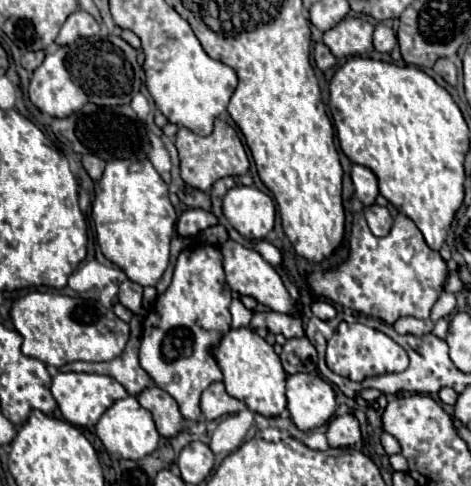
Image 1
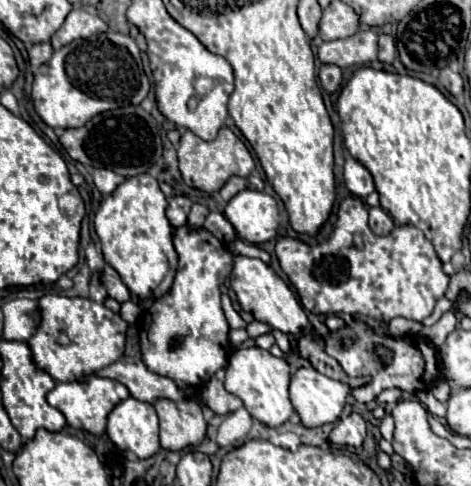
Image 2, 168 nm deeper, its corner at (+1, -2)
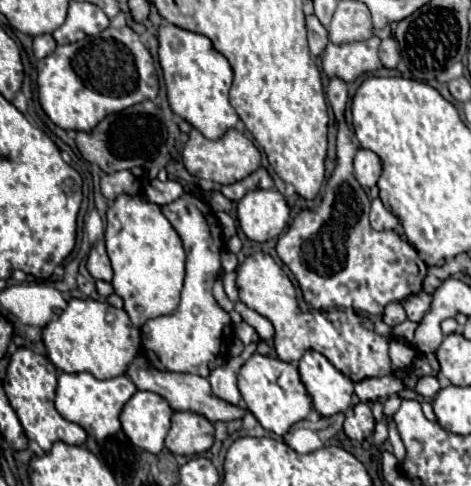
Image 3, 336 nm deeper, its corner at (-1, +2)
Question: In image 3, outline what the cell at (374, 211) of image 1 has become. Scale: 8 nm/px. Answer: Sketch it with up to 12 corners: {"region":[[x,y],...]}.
{"region":[[372,200],[370,224],[374,230],[400,230],[398,218]]}

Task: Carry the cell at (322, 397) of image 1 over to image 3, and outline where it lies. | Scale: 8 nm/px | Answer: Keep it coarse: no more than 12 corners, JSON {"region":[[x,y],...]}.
{"region":[[308,350],[298,370],[318,414],[352,404],[354,382]]}

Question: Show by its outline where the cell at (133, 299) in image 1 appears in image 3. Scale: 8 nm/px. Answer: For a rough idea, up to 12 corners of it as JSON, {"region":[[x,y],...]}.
{"region":[[96,242],[88,256],[88,272],[110,282],[112,268],[104,242]]}

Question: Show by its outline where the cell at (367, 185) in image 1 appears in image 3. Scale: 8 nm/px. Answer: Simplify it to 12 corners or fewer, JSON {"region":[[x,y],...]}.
{"region":[[372,150],[354,156],[356,178],[364,188],[376,186],[382,162]]}

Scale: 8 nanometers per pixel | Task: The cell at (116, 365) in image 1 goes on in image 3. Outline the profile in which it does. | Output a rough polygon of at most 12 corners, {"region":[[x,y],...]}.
{"region":[[136,356],[126,372],[138,390],[156,392],[174,410],[210,422],[242,418],[248,410],[210,396],[196,374],[152,368]]}

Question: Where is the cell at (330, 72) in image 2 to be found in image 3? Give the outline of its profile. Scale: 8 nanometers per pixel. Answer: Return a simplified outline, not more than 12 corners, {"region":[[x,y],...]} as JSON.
{"region":[[346,82],[326,90],[336,168],[276,252],[310,308],[380,316],[426,264],[368,222]]}

